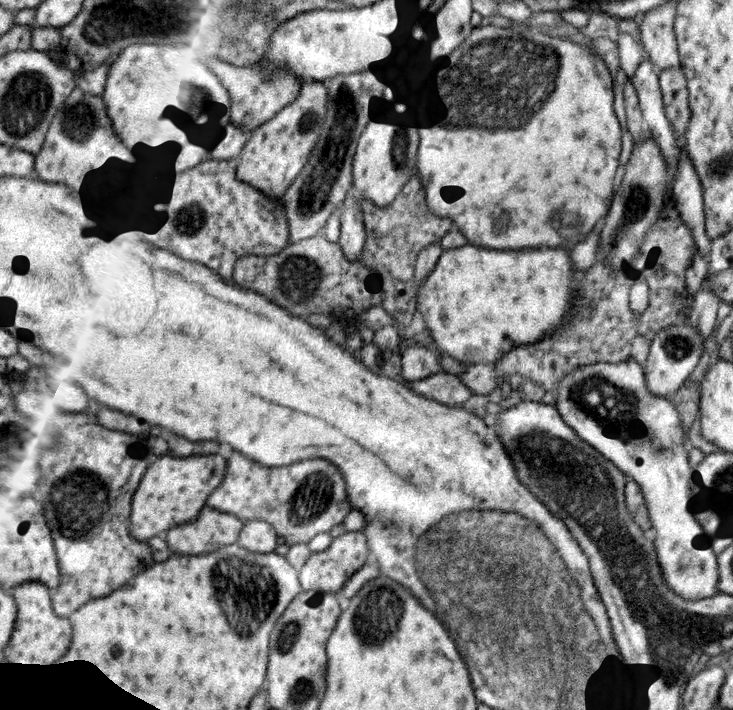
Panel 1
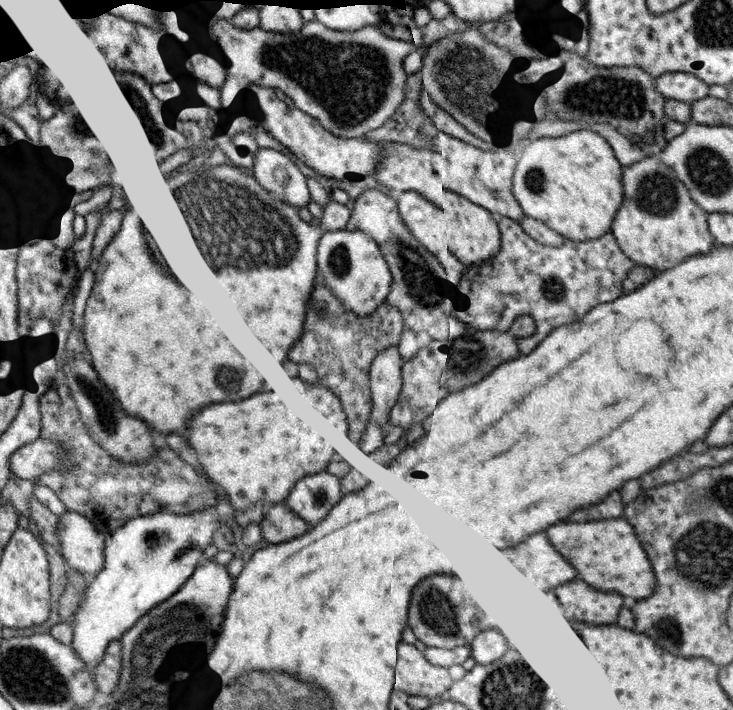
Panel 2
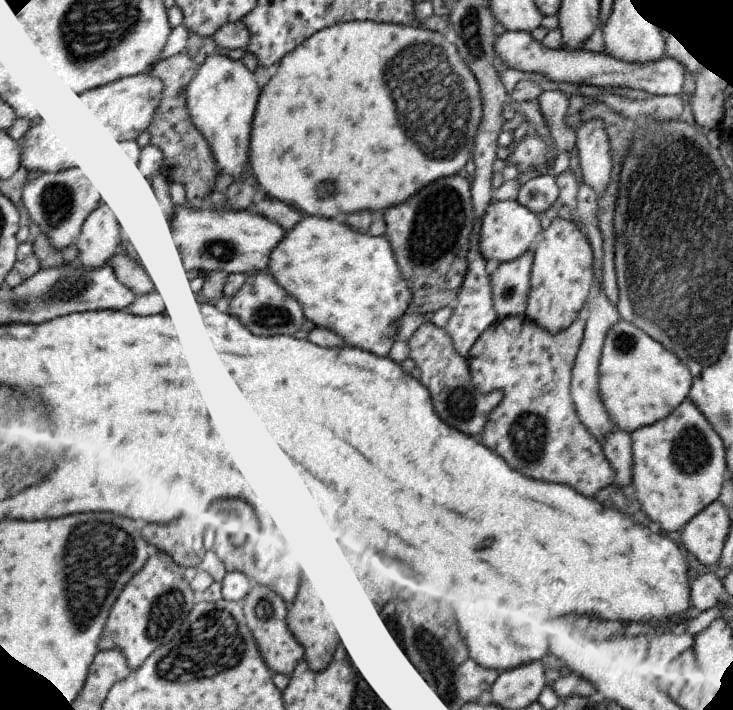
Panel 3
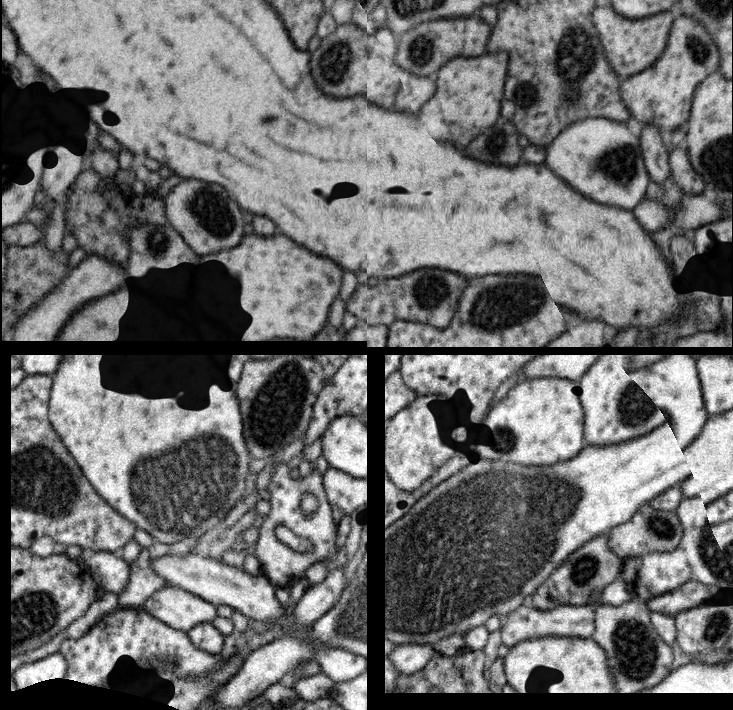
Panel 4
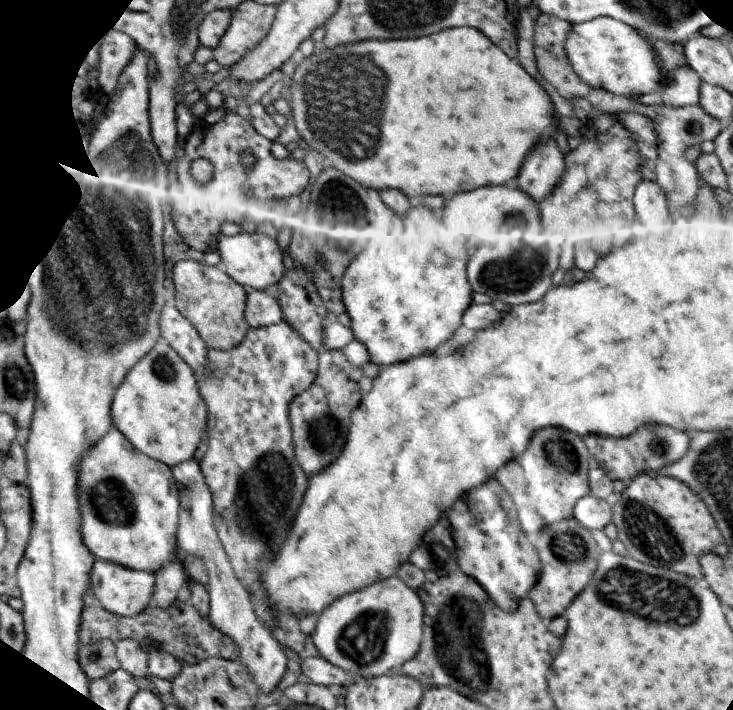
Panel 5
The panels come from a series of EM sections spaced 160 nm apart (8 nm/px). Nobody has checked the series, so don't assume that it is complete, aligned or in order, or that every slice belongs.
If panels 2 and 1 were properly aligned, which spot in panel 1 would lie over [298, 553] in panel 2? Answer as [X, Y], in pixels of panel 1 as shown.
[449, 408]

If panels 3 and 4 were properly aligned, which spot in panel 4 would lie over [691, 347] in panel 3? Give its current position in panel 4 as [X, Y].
[560, 479]

